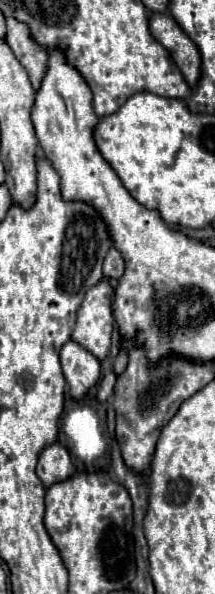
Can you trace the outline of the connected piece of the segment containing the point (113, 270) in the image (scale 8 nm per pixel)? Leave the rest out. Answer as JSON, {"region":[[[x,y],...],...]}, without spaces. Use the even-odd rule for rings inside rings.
{"region":[[[111,247],[109,253],[107,253],[107,257],[105,257],[105,263],[103,263],[103,275],[107,279],[111,279],[111,277],[119,279],[123,275],[123,269],[125,269],[123,255],[115,247]]]}

